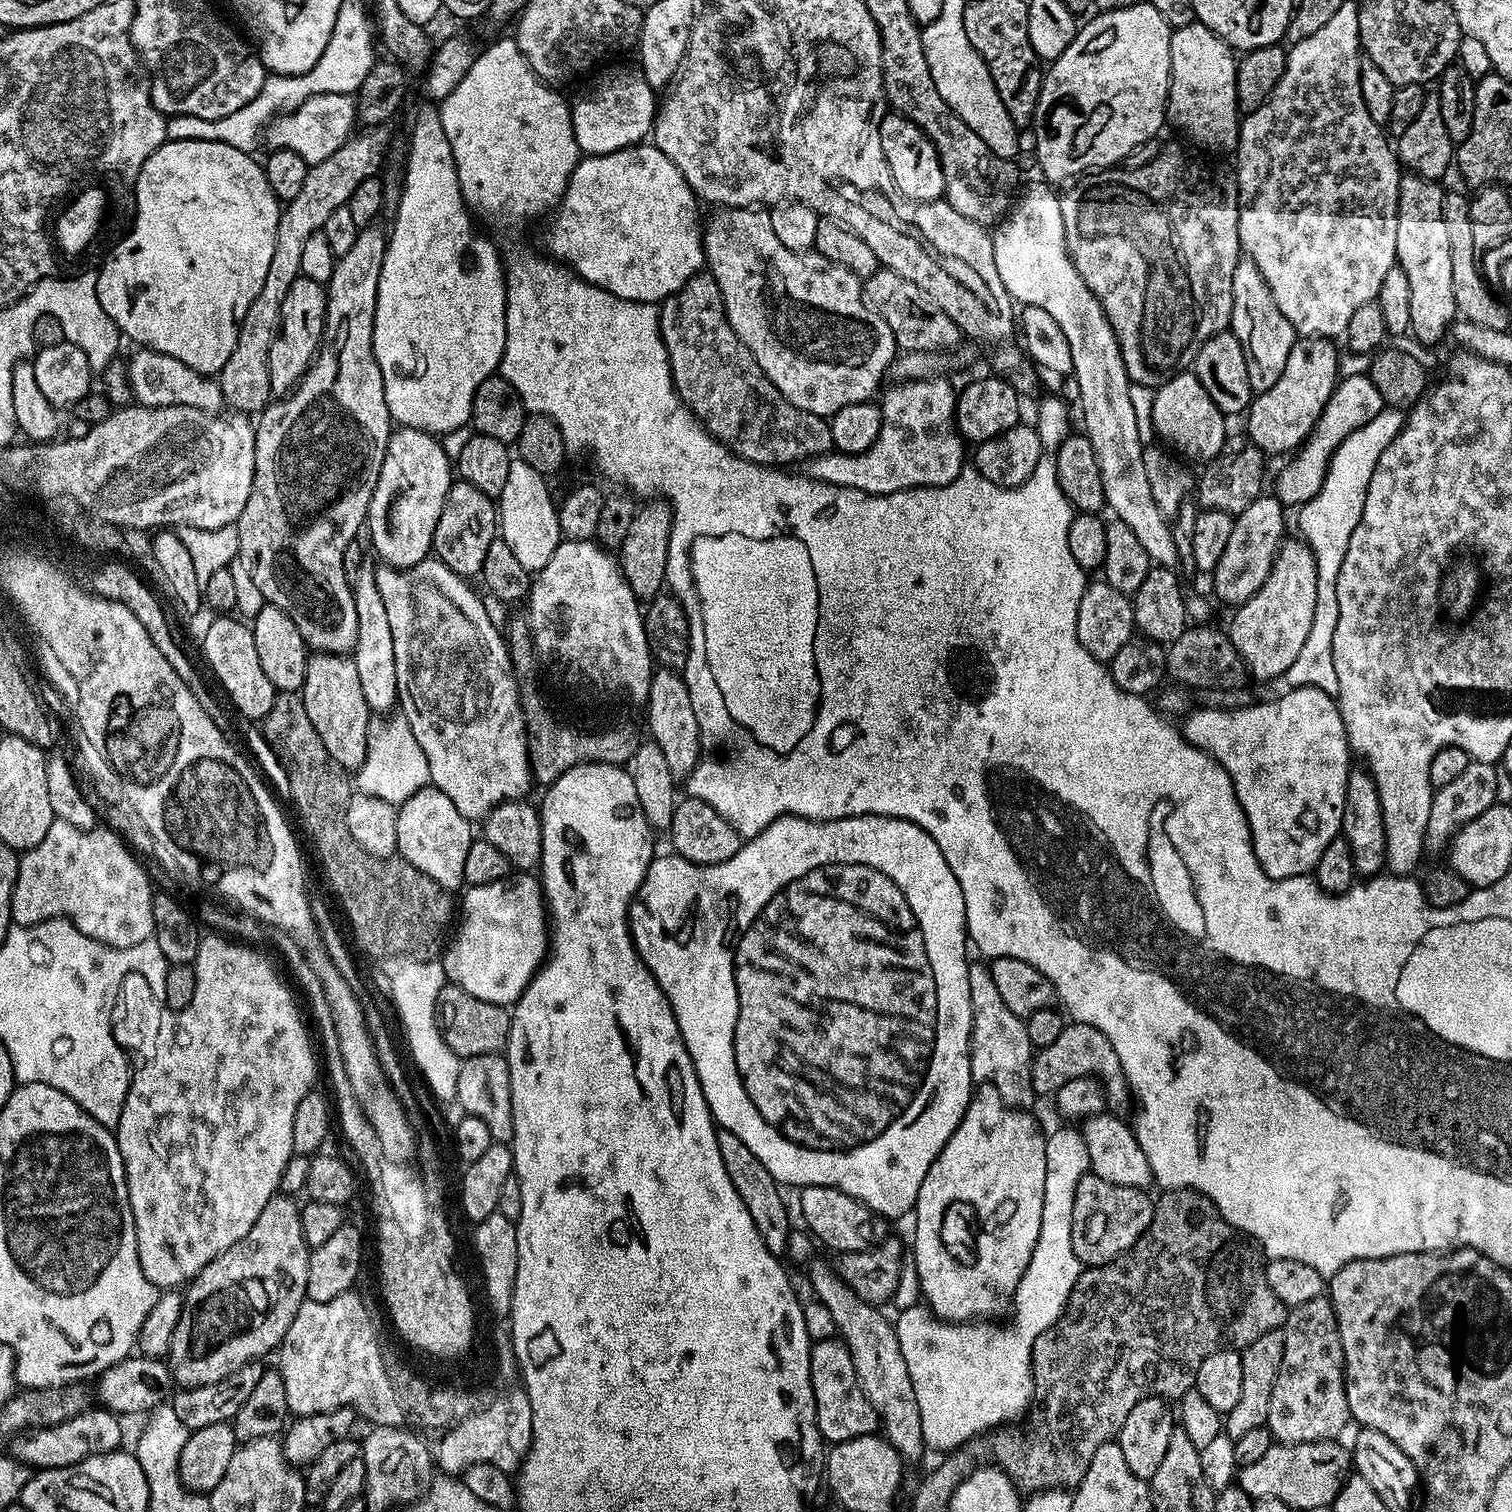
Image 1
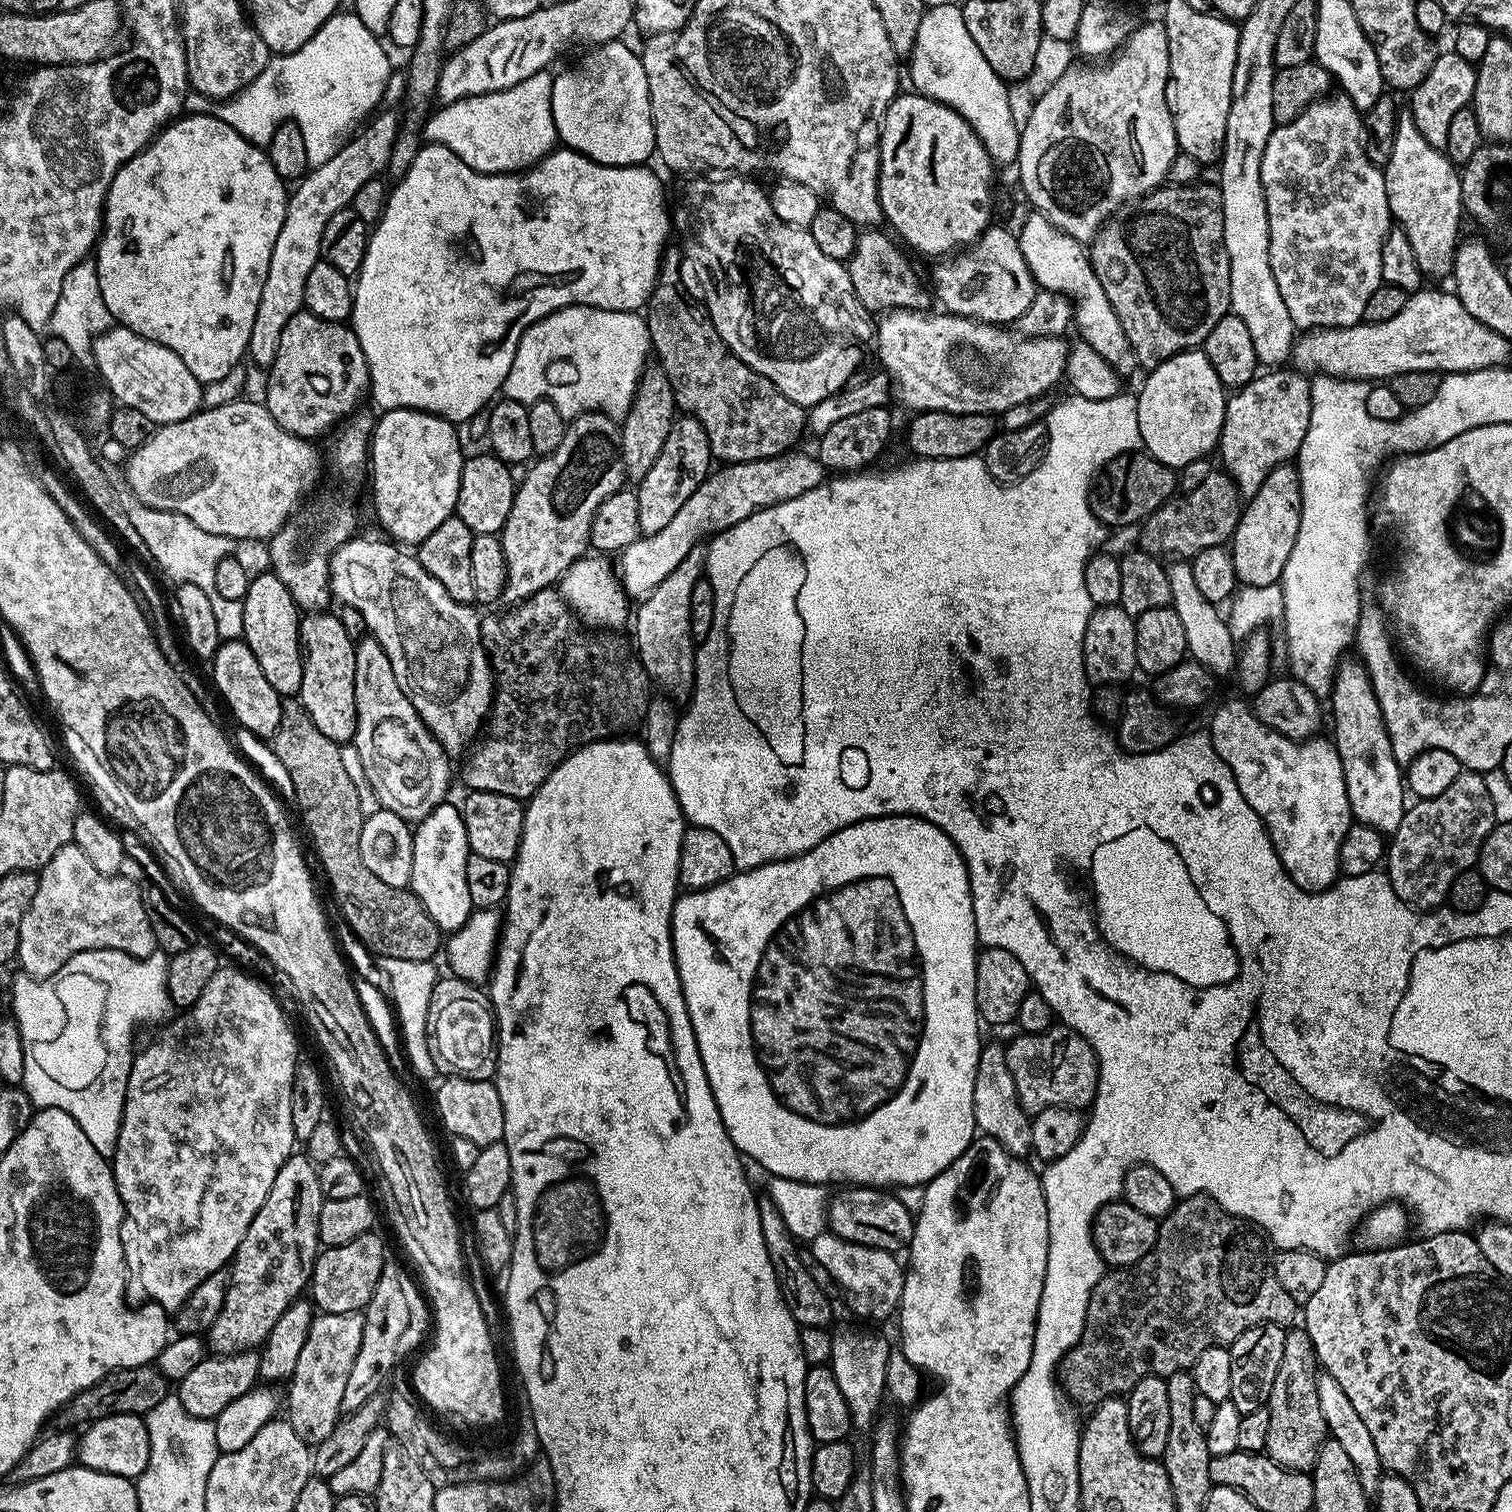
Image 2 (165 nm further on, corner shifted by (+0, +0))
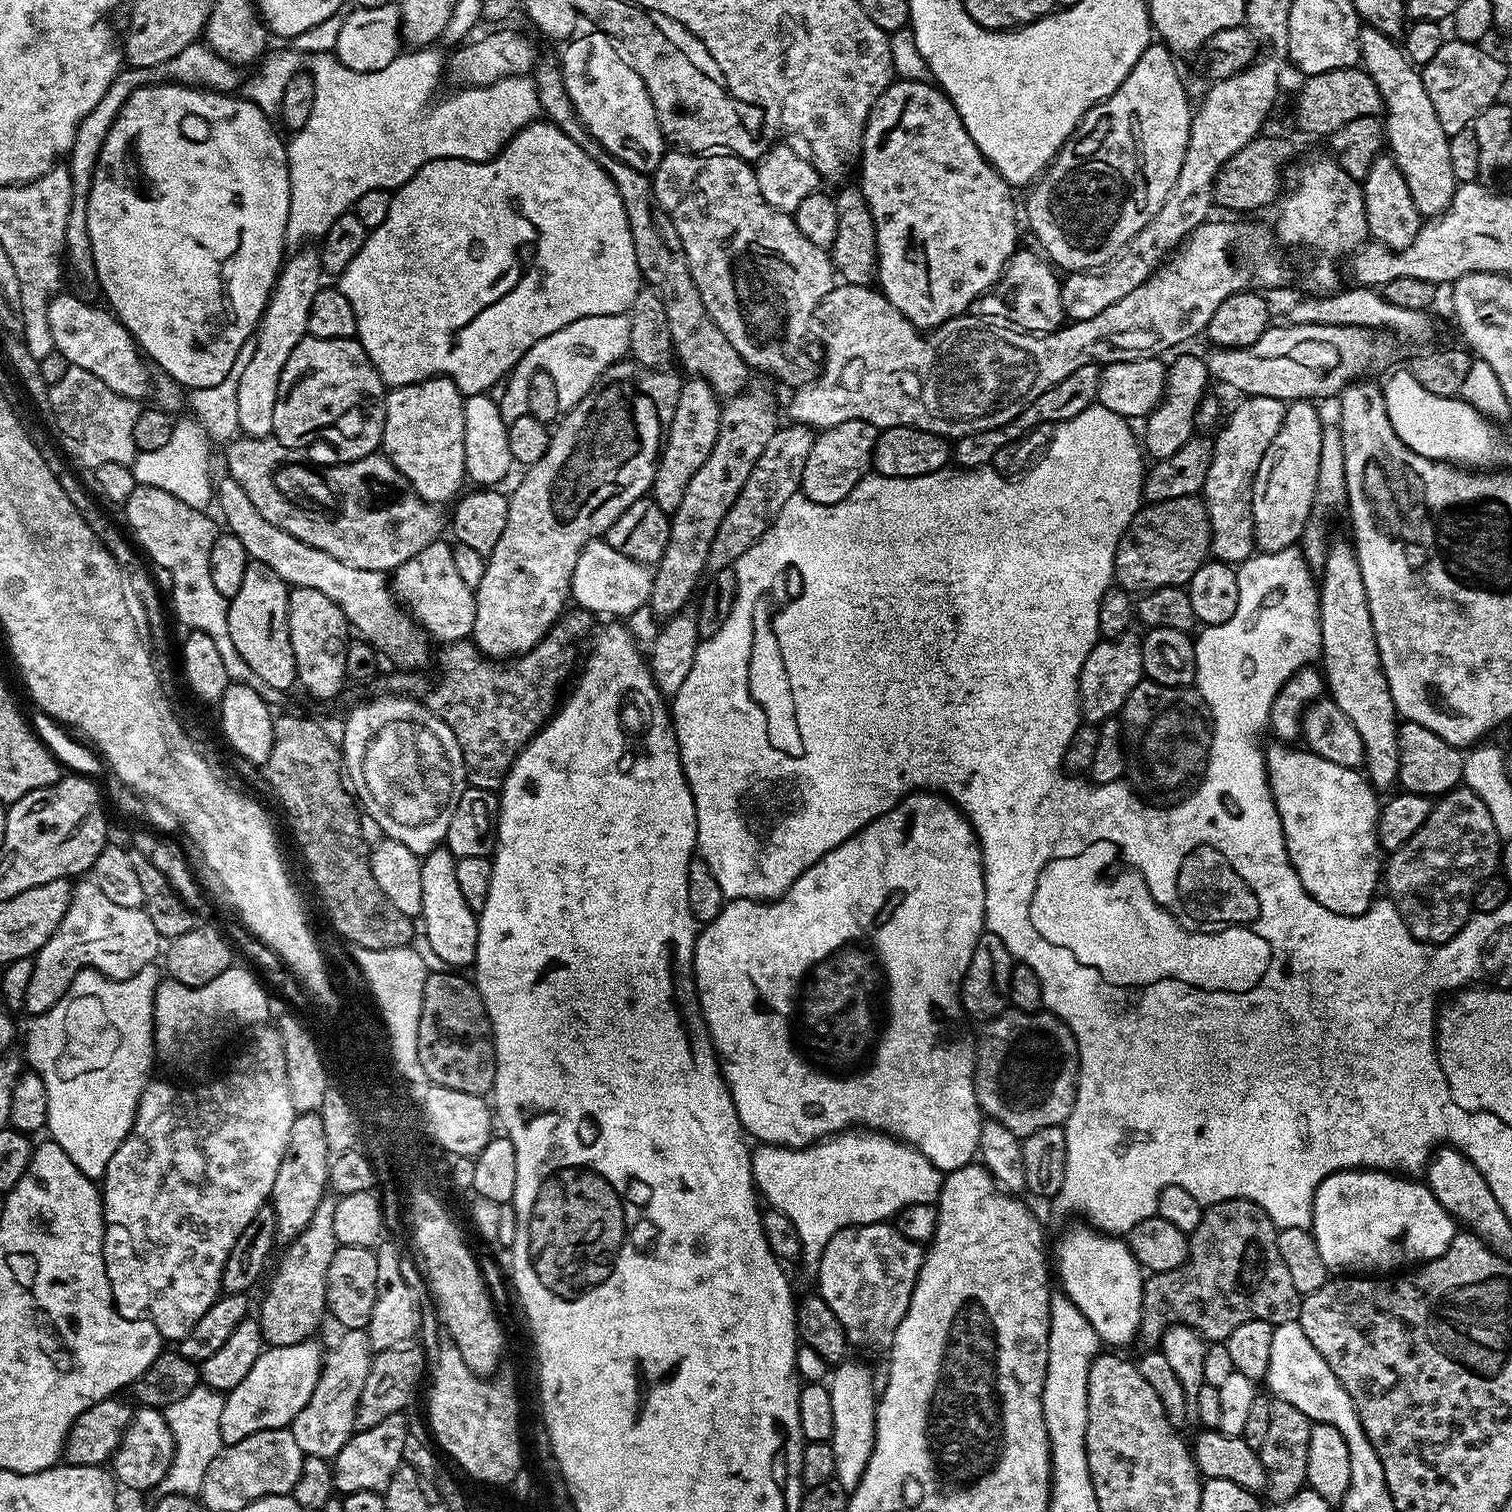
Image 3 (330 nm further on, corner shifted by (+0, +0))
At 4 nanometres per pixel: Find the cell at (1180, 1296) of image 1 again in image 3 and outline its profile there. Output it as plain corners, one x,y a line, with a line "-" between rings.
1223,1200
1217,1204
1207,1205
1202,1214
1202,1222
1198,1222
1198,1226
1190,1234
1190,1255
1188,1261
1174,1270
1151,1273
1151,1275
1145,1279
1144,1297
1141,1302
1139,1339
1144,1339
1145,1342
1148,1343
1148,1346
1159,1345
1160,1340
1164,1337
1164,1331
1167,1330
1169,1324
1177,1322
1188,1324
1191,1328
1196,1329
1196,1331
1204,1337
1205,1341
1224,1342
1227,1341
1230,1334
1234,1334
1234,1330
1238,1330
1238,1326
1242,1326
1242,1322
1265,1320
1275,1326
1277,1324
1285,1324
1286,1322
1299,1321
1302,1297
1298,1290
1294,1290
1294,1282
1290,1278
1290,1273
1286,1271
1286,1265
1282,1262
1282,1254
1278,1254
1277,1231
1278,1229
1275,1222
1268,1217
1266,1210
1262,1210
1262,1206
1258,1206
1249,1200

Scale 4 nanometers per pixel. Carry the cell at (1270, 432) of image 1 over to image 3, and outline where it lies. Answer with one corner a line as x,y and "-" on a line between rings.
1248,396
1240,401
1242,401
1241,404
1229,416
1227,413
1222,427
1215,433
1210,470
1206,474
1206,482
1202,489
1202,499
1205,506
1208,507
1212,530
1211,555
1215,559
1233,566
1243,564
1257,551
1254,538
1254,518
1252,517
1252,487
1254,478
1258,474
1258,466
1262,463
1262,454
1266,454
1270,442
1274,442
1274,434
1278,434
1278,430
1282,430
1286,407
1285,401
1278,398

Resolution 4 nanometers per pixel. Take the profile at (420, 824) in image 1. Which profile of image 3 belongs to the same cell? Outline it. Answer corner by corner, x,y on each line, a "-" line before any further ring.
447,846
435,848
422,860
422,910
420,916
424,920
424,936
428,939
428,948
441,960
441,965
452,970
464,970
464,967
475,965
478,950
477,913
466,906
458,886
454,866
457,857

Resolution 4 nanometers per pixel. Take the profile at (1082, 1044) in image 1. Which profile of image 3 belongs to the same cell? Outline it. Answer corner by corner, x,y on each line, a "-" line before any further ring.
1005,1010
1000,1015
991,1017
983,1028
984,1033
980,1040
978,1036
975,1045
976,1069
972,1079
981,1113
987,1119
1002,1122
1006,1130
1021,1138
1034,1134
1034,1130
1039,1128
1063,1126
1070,1118
1070,1110
1074,1110
1076,1081
1080,1079
1080,1051
1072,1031
1047,1010

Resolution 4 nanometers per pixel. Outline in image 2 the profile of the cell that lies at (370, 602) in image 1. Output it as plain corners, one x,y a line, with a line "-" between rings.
368,634
355,641
354,654
354,702
356,703
356,734
354,743
358,750
358,758
362,758
362,768
366,770
366,778
370,782
370,790
374,790
379,807
398,814
398,818
409,822
418,822
426,818
440,804
445,803
448,792
448,760
449,753
441,744
432,739
432,734
422,722
418,710
402,694
402,686
398,686
398,678
394,678
394,666
390,666
390,658
386,658
386,650

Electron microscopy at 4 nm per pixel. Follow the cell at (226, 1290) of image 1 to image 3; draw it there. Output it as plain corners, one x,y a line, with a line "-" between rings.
320,1113
297,1114
294,1126
290,1126
290,1142
286,1142
286,1154
282,1154
282,1166
278,1166
278,1178
274,1178
274,1190
270,1197
270,1207
276,1215
276,1234
281,1241
290,1242
302,1234
302,1230
306,1230
306,1222
314,1216
314,1210
318,1210
318,1202
325,1200
329,1191
329,1163
330,1153

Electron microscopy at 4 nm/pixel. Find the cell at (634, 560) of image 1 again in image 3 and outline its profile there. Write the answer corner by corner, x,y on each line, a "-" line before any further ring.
693,376
681,383
676,405
670,414
669,420
672,421
669,422
668,432
666,428
666,435
662,440
660,461
656,463
656,473
650,493
650,499
664,512
671,514
678,510
678,506
682,506
682,498
686,494
686,486
690,486
690,478
694,478
694,474
698,474
702,462
706,462
706,458
710,458
710,450
714,450
714,442
718,442
718,422
720,421
721,407
721,397
716,395
715,390
701,376

